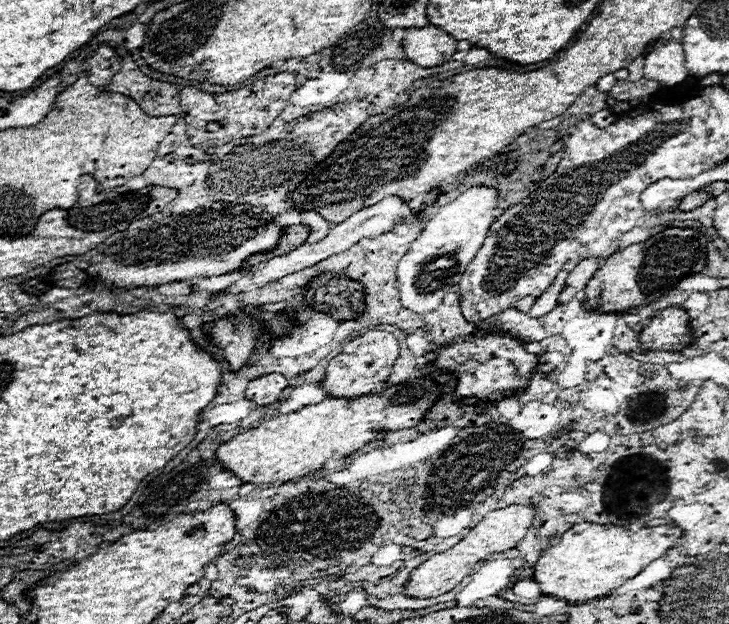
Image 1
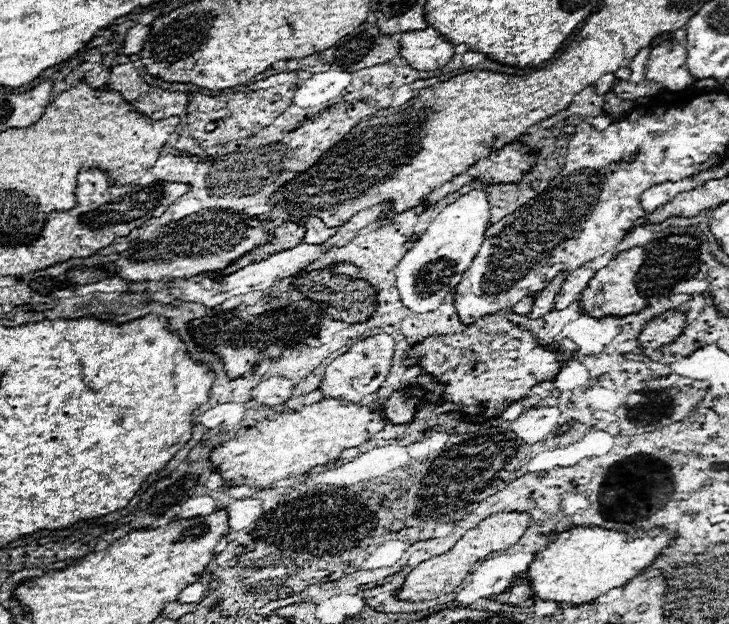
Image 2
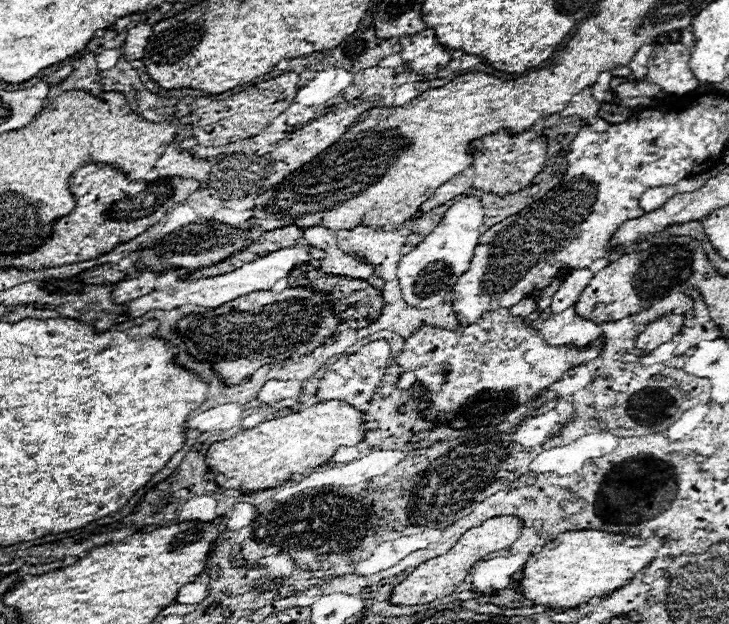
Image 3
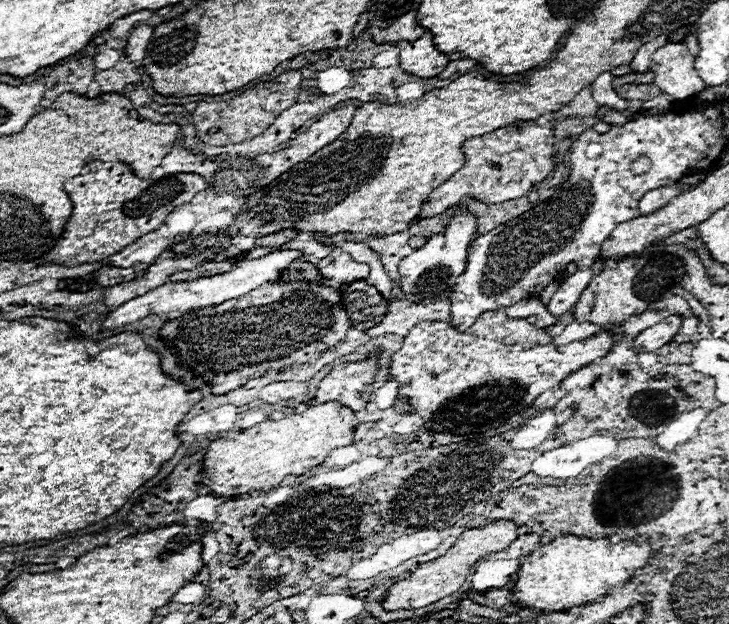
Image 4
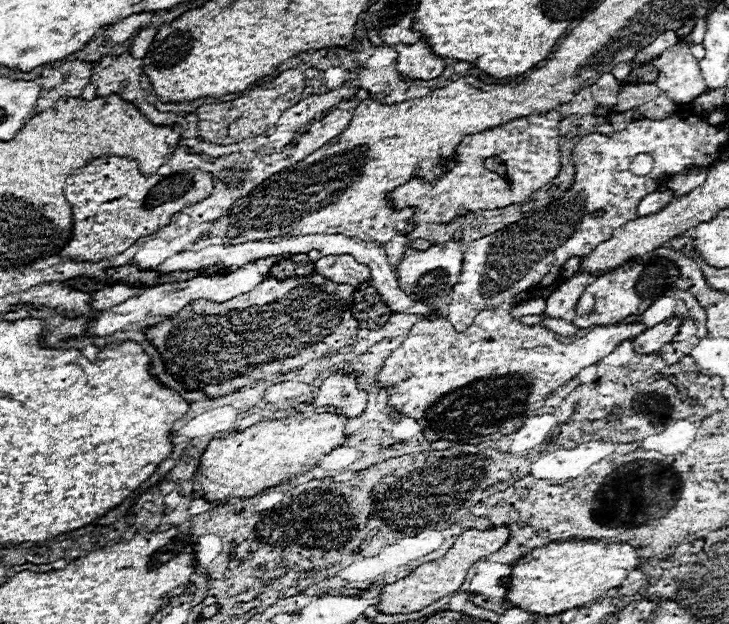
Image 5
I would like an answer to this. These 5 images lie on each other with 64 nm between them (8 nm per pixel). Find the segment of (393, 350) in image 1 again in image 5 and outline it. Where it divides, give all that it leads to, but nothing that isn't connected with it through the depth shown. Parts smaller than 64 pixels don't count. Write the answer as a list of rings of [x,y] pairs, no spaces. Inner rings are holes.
[[[338,370],[336,374],[332,374],[322,382],[312,404],[316,408],[334,406],[348,418],[356,418],[366,408],[366,392],[356,386],[352,374],[344,374],[342,370]]]

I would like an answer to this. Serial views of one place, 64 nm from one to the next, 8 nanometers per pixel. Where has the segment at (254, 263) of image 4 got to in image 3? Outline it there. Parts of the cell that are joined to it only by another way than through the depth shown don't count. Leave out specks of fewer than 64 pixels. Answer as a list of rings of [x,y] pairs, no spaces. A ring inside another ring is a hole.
[[[302,244],[302,246],[276,250],[276,252],[268,254],[268,256],[258,256],[252,262],[246,262],[244,266],[240,266],[238,270],[222,274],[222,276],[200,278],[200,280],[178,280],[178,282],[174,282],[174,284],[170,284],[166,288],[154,290],[154,292],[150,292],[146,296],[140,296],[140,298],[132,300],[128,304],[128,308],[126,308],[126,312],[120,314],[118,322],[126,322],[128,318],[144,316],[150,310],[172,310],[172,308],[180,308],[180,306],[216,308],[216,306],[222,306],[222,304],[226,304],[226,302],[230,302],[230,300],[234,300],[238,296],[246,296],[246,294],[256,292],[256,290],[270,290],[280,278],[286,278],[296,264],[304,264],[308,260],[310,260],[308,246]]]

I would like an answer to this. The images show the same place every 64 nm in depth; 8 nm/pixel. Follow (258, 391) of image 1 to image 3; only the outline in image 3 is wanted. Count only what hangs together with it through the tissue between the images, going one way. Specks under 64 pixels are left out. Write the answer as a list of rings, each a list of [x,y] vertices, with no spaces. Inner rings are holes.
[[[268,380],[258,392],[258,400],[276,410],[290,408],[300,402],[302,388],[304,386],[298,380]]]

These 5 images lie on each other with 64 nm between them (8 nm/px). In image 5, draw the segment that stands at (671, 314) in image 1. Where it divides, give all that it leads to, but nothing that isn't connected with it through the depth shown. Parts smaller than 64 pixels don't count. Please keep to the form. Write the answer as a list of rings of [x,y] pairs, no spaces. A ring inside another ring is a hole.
[[[670,318],[670,322],[662,322],[658,326],[648,328],[646,332],[638,334],[632,340],[634,352],[636,354],[652,354],[652,352],[660,352],[664,348],[664,344],[672,342],[672,338],[678,334],[682,320],[680,318]]]

